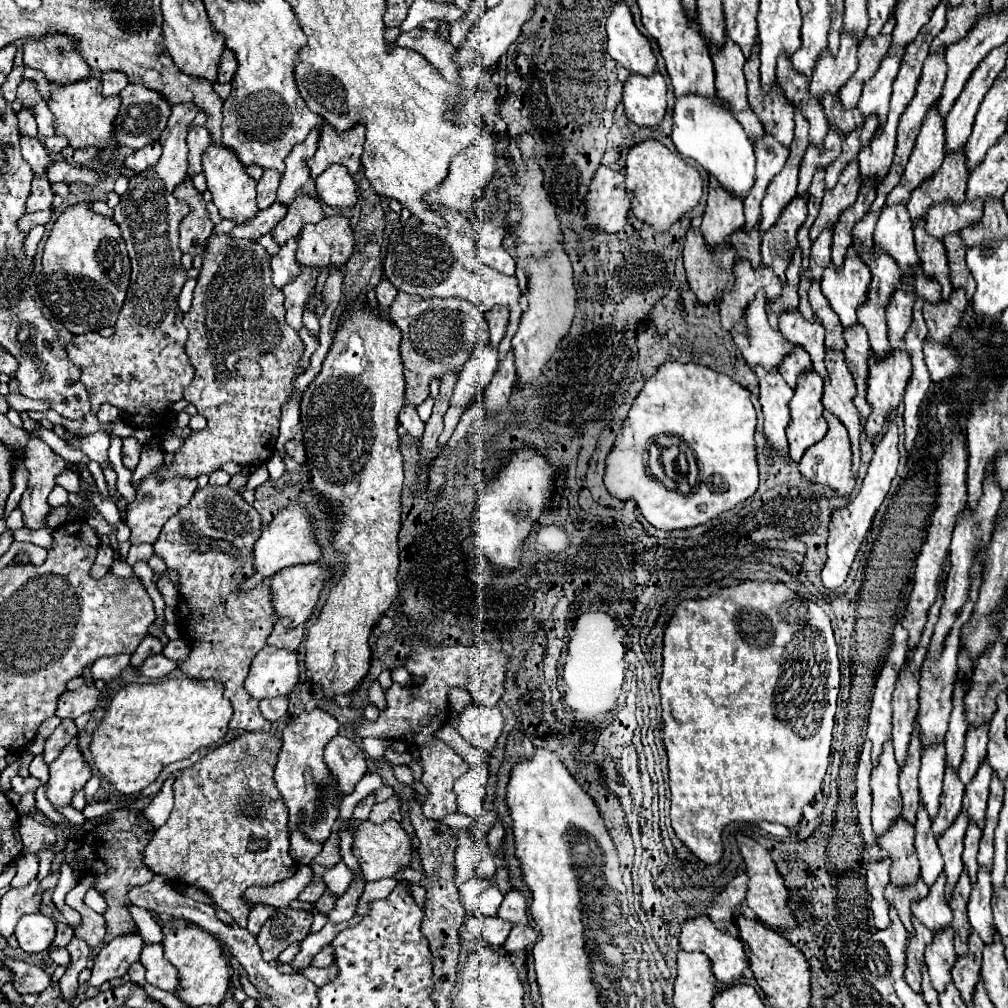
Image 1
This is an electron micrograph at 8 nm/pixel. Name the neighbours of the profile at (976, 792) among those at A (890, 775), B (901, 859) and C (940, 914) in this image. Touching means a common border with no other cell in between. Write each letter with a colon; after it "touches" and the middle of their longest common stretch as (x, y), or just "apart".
A: apart
B: apart
C: apart

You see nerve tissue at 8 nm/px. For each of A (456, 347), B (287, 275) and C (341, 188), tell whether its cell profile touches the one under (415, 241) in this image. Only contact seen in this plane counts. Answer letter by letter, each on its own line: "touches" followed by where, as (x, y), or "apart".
A: touches (442, 297)
B: apart
C: apart

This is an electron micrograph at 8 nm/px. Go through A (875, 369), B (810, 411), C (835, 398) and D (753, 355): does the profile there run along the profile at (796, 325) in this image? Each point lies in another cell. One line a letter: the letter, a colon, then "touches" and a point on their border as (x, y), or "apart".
A: apart
B: touches (818, 372)
C: touches (824, 363)
D: touches (784, 335)

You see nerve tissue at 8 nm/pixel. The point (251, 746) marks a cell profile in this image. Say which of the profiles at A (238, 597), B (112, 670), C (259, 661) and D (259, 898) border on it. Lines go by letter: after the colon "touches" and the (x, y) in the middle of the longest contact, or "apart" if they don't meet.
A: touches (258, 731)
B: apart
C: apart
D: touches (265, 885)

